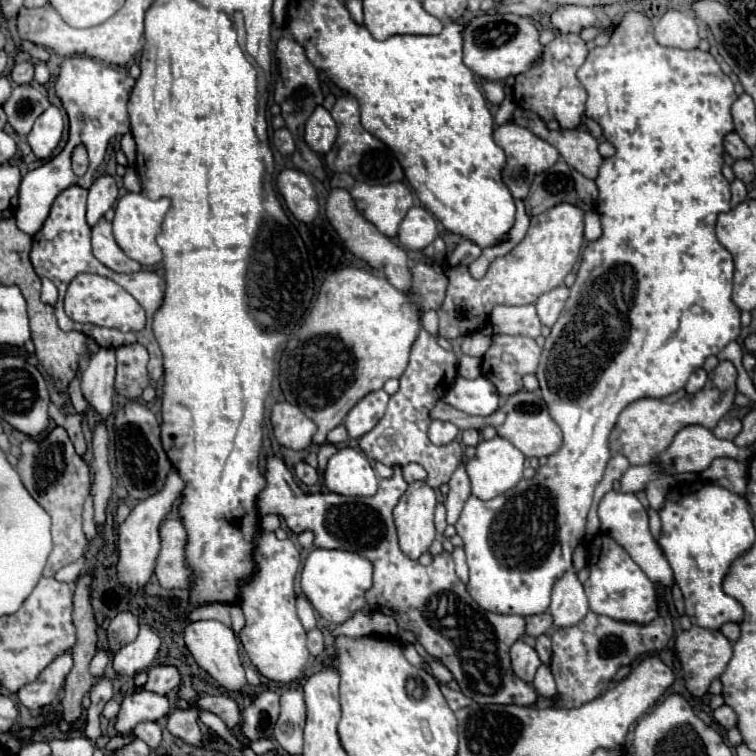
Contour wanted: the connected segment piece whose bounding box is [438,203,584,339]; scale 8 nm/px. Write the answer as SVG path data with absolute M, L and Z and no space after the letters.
M560 203L536 217L530 219L530 227L526 237L504 257L498 257L490 263L486 275L482 279L474 279L468 267L446 267L448 291L442 307L438 309L440 317L440 335L446 339L456 339L460 335L470 335L480 329L480 325L488 323L488 315L496 305L530 305L536 303L538 297L546 291L552 291L564 283L564 277L572 271L584 241L584 213L576 205Z

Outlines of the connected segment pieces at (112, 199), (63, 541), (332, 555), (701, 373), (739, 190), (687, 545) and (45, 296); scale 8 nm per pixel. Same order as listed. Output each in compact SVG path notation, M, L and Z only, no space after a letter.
M100 175L92 187L88 189L88 225L94 227L96 221L100 217L104 217L104 213L116 203L118 199L118 187L112 175Z
M56 427L42 441L28 439L20 447L22 447L22 457L20 457L20 463L18 463L16 469L22 477L22 483L26 485L28 493L52 517L54 549L50 553L46 569L44 569L44 575L52 575L52 571L56 571L56 567L64 567L64 565L80 559L84 555L86 545L88 545L88 541L84 537L84 531L82 531L84 499L90 493L88 467L82 461L82 457L76 455L72 441L68 439L68 435L62 427Z
M314 549L304 563L300 575L300 587L312 607L330 623L344 623L354 611L364 609L364 593L372 587L372 563L352 551Z
M696 369L696 371L690 375L690 379L688 379L686 387L684 387L686 393L698 393L698 391L704 387L706 379L708 379L708 373L706 373L704 369Z
M736 179L736 181L732 183L732 205L742 203L744 199L746 199L746 185L744 185L740 179Z
M700 481L678 499L666 495L658 515L662 521L658 543L674 569L674 577L686 601L686 615L692 625L720 629L724 623L740 623L744 609L734 597L722 591L722 579L730 563L754 543L754 523L746 497L720 485Z
M42 279L42 301L48 305L54 305L58 299L58 289L50 279Z

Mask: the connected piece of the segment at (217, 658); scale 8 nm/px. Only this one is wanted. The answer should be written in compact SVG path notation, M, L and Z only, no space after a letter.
M198 621L198 623L188 623L186 625L186 633L184 633L184 639L186 639L186 647L190 649L190 653L194 655L196 663L208 671L208 675L218 683L222 685L224 689L228 691L234 691L234 693L240 693L240 695L246 695L248 693L248 681L246 681L246 675L244 675L244 667L242 667L242 661L240 661L240 643L234 635L234 631L220 623L220 621Z

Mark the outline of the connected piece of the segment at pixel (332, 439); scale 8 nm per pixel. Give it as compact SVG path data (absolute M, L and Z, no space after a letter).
M338 425L338 427L334 427L334 429L328 433L328 443L340 445L340 443L344 443L346 439L348 439L348 431L346 431L344 425Z

